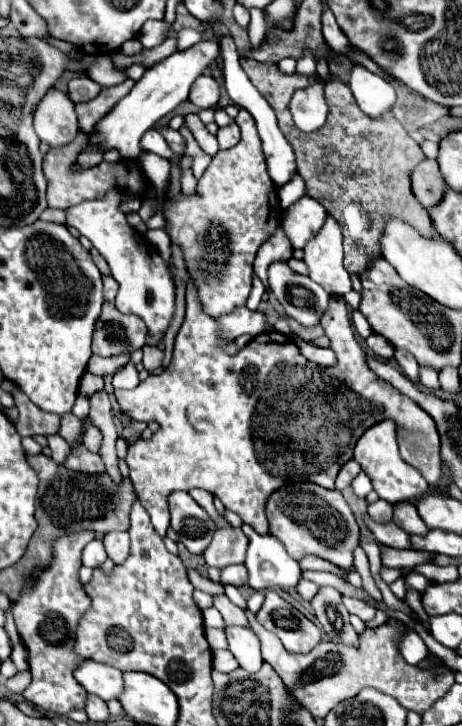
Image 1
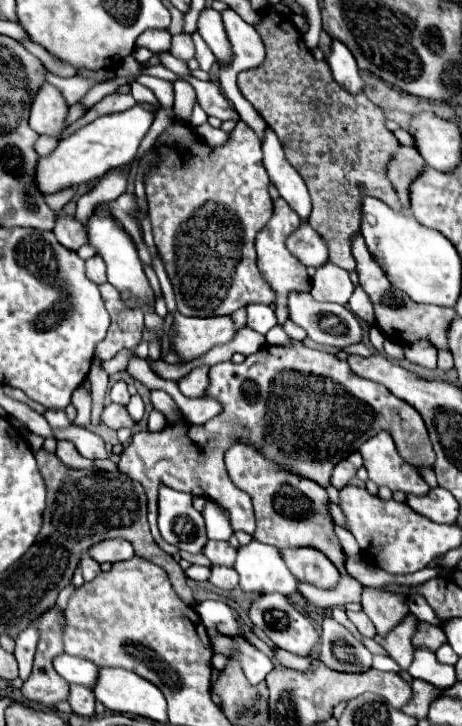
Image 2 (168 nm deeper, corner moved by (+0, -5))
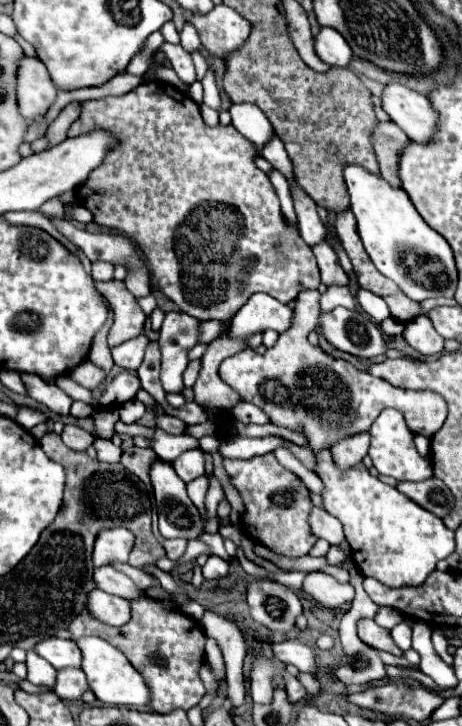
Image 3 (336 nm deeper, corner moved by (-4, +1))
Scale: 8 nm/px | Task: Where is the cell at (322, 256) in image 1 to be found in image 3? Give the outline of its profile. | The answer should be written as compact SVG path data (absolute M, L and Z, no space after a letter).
M328 286L326 292L322 292L320 298L320 308L322 310L332 310L336 306L346 306L346 308L356 308L354 296L348 286Z

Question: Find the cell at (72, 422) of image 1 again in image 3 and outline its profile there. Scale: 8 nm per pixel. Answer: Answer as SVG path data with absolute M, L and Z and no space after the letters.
M22 374L22 382L28 390L28 396L32 396L32 400L48 406L54 414L60 416L70 414L72 400L56 384L40 382L40 378L32 378L32 374Z

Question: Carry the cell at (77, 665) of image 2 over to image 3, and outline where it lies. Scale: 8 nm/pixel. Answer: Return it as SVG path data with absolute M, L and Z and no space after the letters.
M48 638L44 642L38 642L36 652L46 658L56 670L62 668L82 668L82 652L74 640L62 640L62 638Z

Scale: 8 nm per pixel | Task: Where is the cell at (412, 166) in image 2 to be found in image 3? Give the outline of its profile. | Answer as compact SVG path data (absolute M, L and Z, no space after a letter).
M380 122L374 130L372 142L374 142L374 152L380 164L382 178L392 186L402 186L398 178L398 164L404 148L408 148L408 142L410 142L406 134L394 122L388 122L388 124Z

